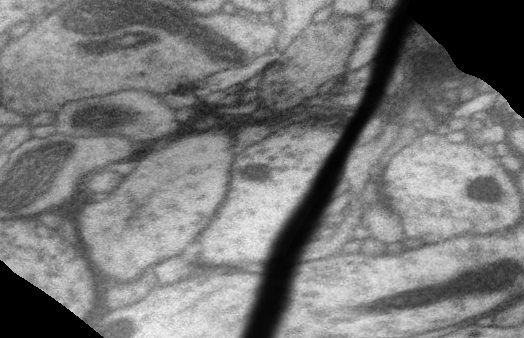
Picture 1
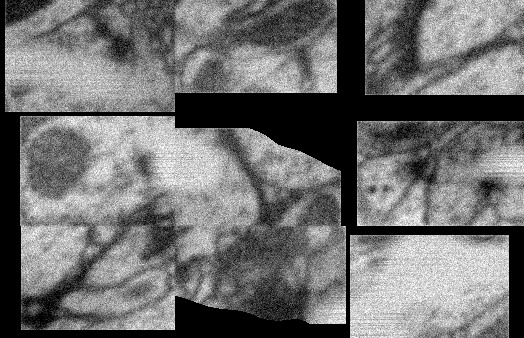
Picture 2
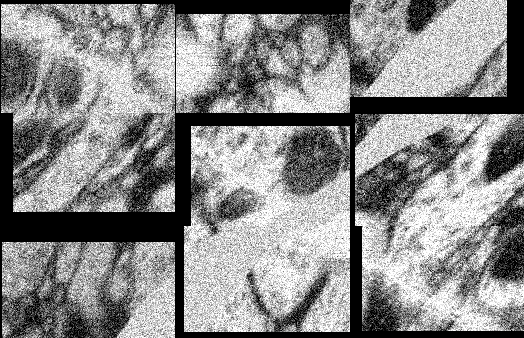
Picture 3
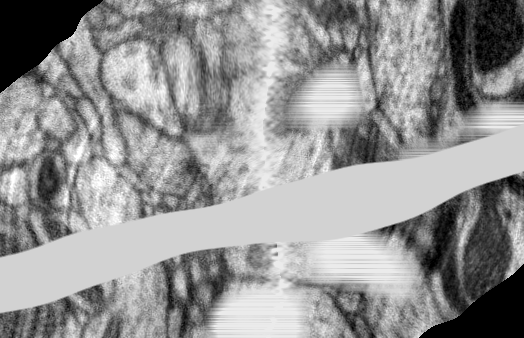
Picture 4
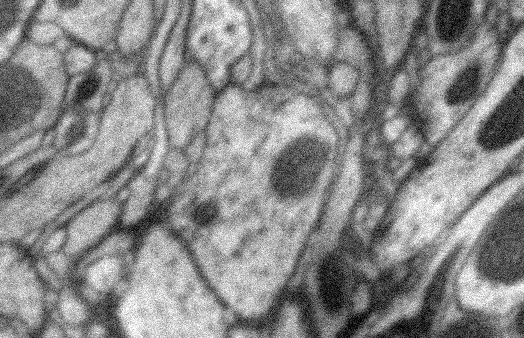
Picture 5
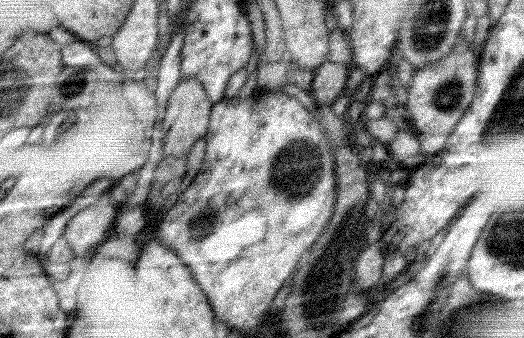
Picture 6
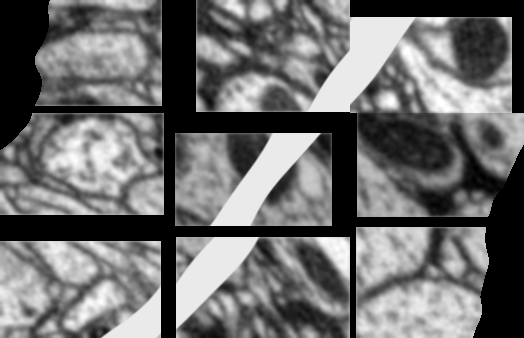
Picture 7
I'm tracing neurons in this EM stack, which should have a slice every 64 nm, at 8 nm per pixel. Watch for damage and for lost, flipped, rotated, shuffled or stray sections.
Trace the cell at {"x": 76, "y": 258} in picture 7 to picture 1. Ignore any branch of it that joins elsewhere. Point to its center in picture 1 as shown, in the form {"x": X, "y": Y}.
{"x": 299, "y": 4}

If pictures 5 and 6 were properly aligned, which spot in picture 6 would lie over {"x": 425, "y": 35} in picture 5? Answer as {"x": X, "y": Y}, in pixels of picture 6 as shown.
{"x": 404, "y": 35}

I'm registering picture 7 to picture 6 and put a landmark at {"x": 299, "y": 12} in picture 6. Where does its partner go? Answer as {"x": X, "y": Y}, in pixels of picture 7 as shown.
{"x": 82, "y": 57}

